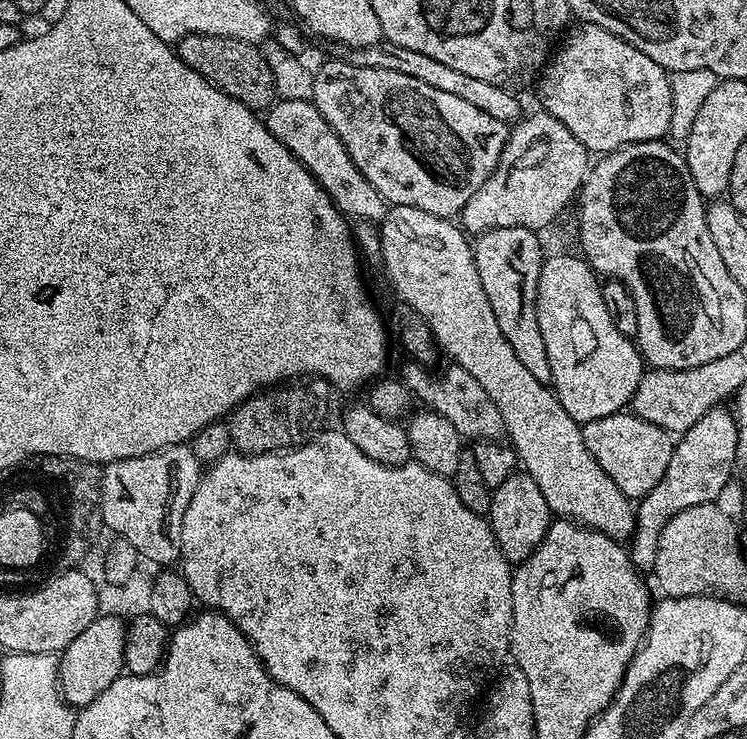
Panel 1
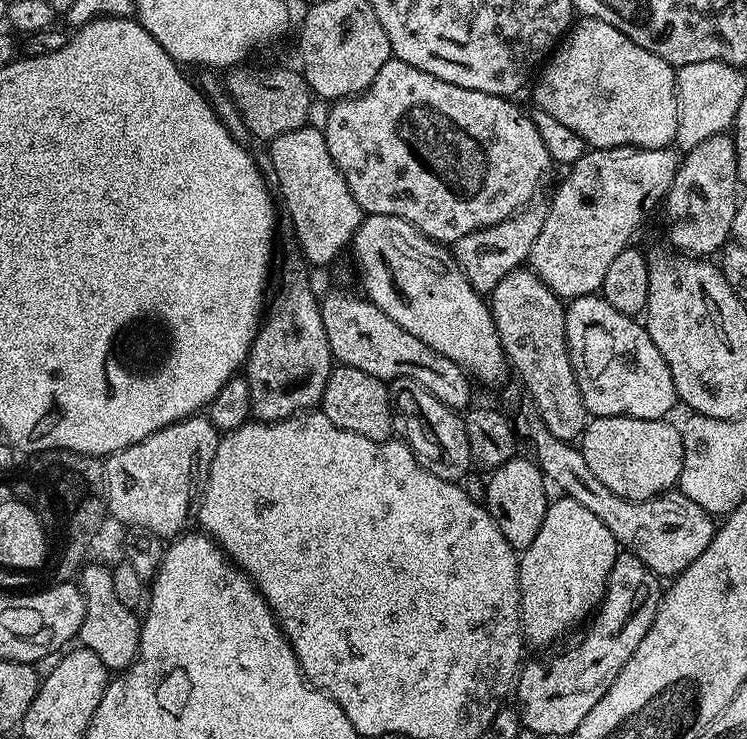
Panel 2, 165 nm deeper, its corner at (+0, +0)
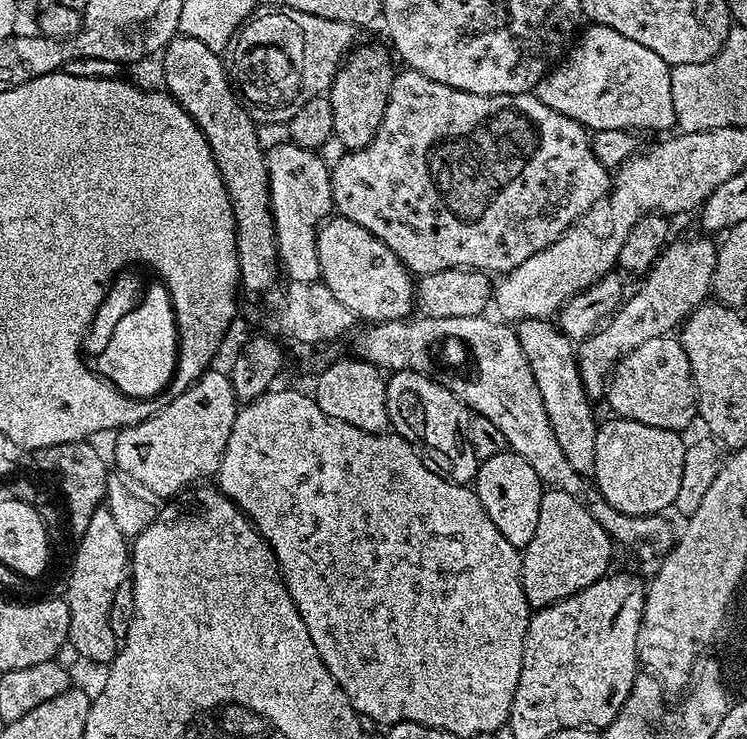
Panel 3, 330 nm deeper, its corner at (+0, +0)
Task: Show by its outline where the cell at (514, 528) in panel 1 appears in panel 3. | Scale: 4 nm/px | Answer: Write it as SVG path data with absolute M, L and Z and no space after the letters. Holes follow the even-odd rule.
M511 450L479 461L474 491L486 514L490 514L490 522L498 526L498 534L502 534L510 546L521 550L526 547L538 527L538 514L542 510L542 498L546 491L546 485L538 478L538 474L534 474L530 462Z

